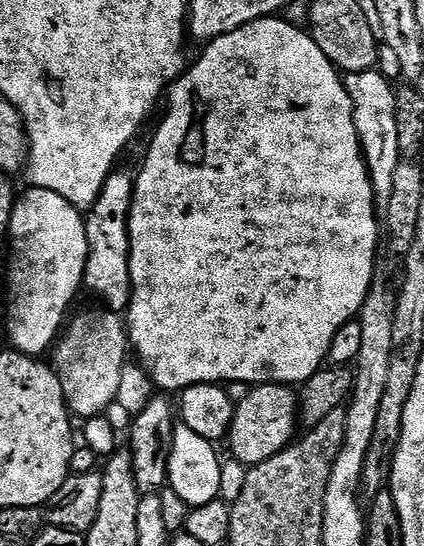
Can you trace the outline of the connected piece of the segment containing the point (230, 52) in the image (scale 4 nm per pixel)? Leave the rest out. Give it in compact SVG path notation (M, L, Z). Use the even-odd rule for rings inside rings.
M267 17L209 40L205 44L206 52L195 63L193 60L169 88L170 108L146 151L142 172L137 172L134 200L130 206L132 293L128 339L133 354L135 351L139 355L141 366L150 374L150 380L159 392L181 393L201 383L305 383L322 370L330 353L332 337L361 312L370 284L376 278L374 258L378 255L380 211L374 201L366 158L358 140L354 106L338 68L324 57L309 30L302 28L301 31L298 27L301 26L297 22L286 17Z

